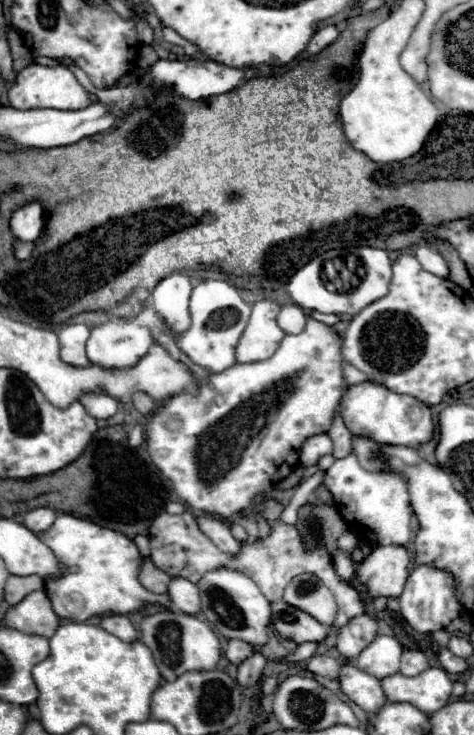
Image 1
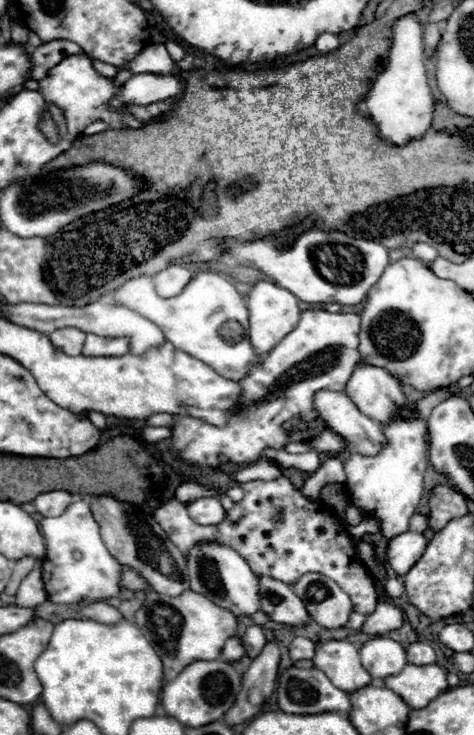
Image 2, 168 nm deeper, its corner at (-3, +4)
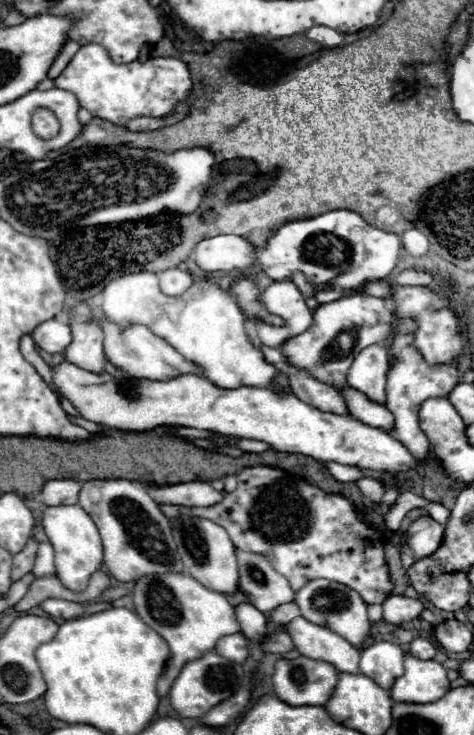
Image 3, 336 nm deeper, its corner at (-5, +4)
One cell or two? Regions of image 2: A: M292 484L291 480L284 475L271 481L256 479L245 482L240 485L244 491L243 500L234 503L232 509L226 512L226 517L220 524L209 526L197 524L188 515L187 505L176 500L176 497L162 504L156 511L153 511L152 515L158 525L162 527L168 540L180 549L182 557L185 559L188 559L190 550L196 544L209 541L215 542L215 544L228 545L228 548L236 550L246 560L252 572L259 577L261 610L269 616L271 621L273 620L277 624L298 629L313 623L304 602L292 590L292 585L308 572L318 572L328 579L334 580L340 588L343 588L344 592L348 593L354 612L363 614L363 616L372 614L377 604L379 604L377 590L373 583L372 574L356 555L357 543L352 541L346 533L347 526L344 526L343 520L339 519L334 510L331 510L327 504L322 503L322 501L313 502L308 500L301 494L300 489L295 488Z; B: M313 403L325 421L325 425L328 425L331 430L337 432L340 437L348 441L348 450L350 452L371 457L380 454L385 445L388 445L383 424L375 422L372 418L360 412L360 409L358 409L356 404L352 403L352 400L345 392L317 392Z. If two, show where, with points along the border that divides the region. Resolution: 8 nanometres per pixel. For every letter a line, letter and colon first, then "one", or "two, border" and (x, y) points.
A: two, border (259, 577), (266, 575), (291, 585)
B: one

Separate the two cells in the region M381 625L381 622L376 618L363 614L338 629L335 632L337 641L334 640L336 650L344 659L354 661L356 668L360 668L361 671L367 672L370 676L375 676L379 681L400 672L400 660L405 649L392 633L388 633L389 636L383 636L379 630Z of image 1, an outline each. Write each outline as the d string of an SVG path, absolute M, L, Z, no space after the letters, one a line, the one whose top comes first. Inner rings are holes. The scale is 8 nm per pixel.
M363 614L353 620L341 629L338 629L337 641L334 640L336 650L346 660L354 661L356 656L359 656L361 651L369 646L373 639L381 632L379 626L381 626L376 618Z
M379 633L378 636L373 639L373 642L371 642L369 646L366 646L354 660L356 668L360 668L361 671L367 672L370 676L375 676L379 681L387 678L387 676L400 672L400 660L405 649L401 643L399 643L397 637L394 637L392 633L388 634L389 636L383 636L383 633Z

